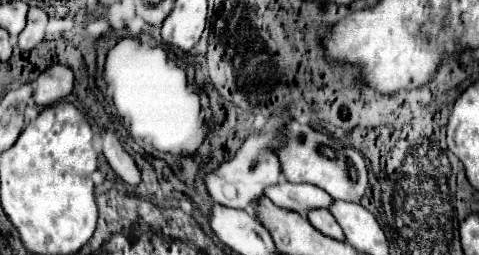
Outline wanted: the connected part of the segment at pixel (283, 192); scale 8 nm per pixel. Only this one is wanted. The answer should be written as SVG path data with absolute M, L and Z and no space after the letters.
M280 181L272 187L264 189L264 195L274 201L274 205L290 211L304 213L308 209L316 207L328 207L332 203L332 197L324 193L320 187L310 185L310 183L290 183L290 181Z

